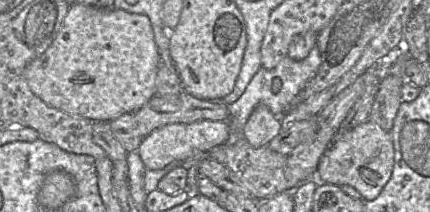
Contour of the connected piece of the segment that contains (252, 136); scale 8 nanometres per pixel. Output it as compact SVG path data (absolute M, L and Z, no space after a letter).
M259 104L243 127L242 137L255 148L267 146L281 129L281 117L275 116L267 106Z

